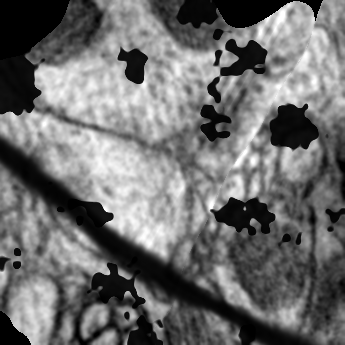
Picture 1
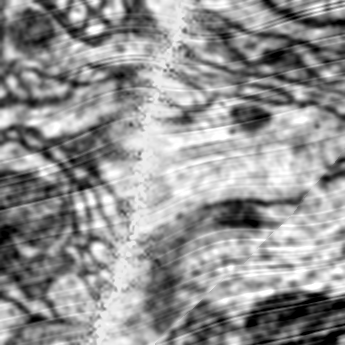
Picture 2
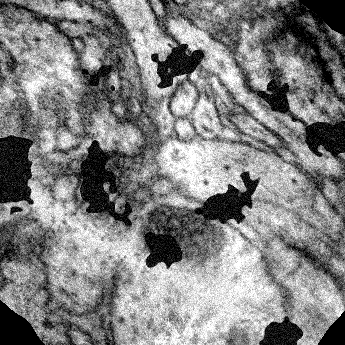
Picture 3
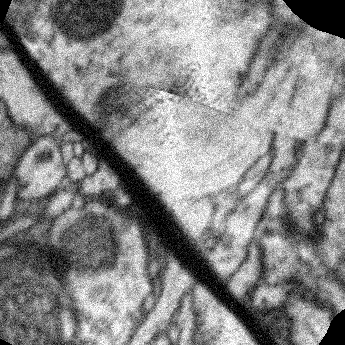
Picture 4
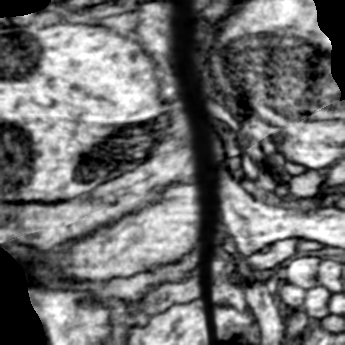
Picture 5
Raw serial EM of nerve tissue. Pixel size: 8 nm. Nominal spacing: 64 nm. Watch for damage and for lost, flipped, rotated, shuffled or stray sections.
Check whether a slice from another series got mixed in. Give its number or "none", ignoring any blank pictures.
none

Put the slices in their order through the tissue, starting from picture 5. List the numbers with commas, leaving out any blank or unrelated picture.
5, 3, 4, 2, 1

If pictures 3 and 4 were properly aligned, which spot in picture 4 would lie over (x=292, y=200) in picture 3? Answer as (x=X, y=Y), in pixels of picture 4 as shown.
(x=290, y=118)

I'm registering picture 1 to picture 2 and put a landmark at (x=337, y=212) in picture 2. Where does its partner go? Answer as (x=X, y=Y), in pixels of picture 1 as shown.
(x=76, y=79)

